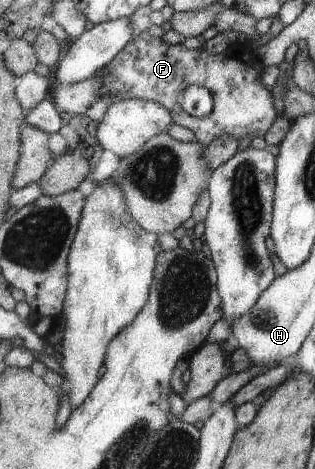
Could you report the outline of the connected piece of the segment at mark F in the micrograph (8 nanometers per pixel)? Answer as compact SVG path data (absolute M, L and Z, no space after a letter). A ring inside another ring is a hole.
M146 31L130 40L116 56L98 71L102 86L98 90L100 99L110 96L112 103L121 99L144 99L160 104L171 114L172 123L192 132L194 141L206 146L222 134L234 140L248 135L263 138L278 116L272 106L270 90L260 84L260 68L254 62L252 49L246 43L230 43L220 54L207 54L203 49L186 50L180 44L166 45L161 38L152 38ZM198 84L210 92L212 110L201 118L188 116L180 102L186 86Z

